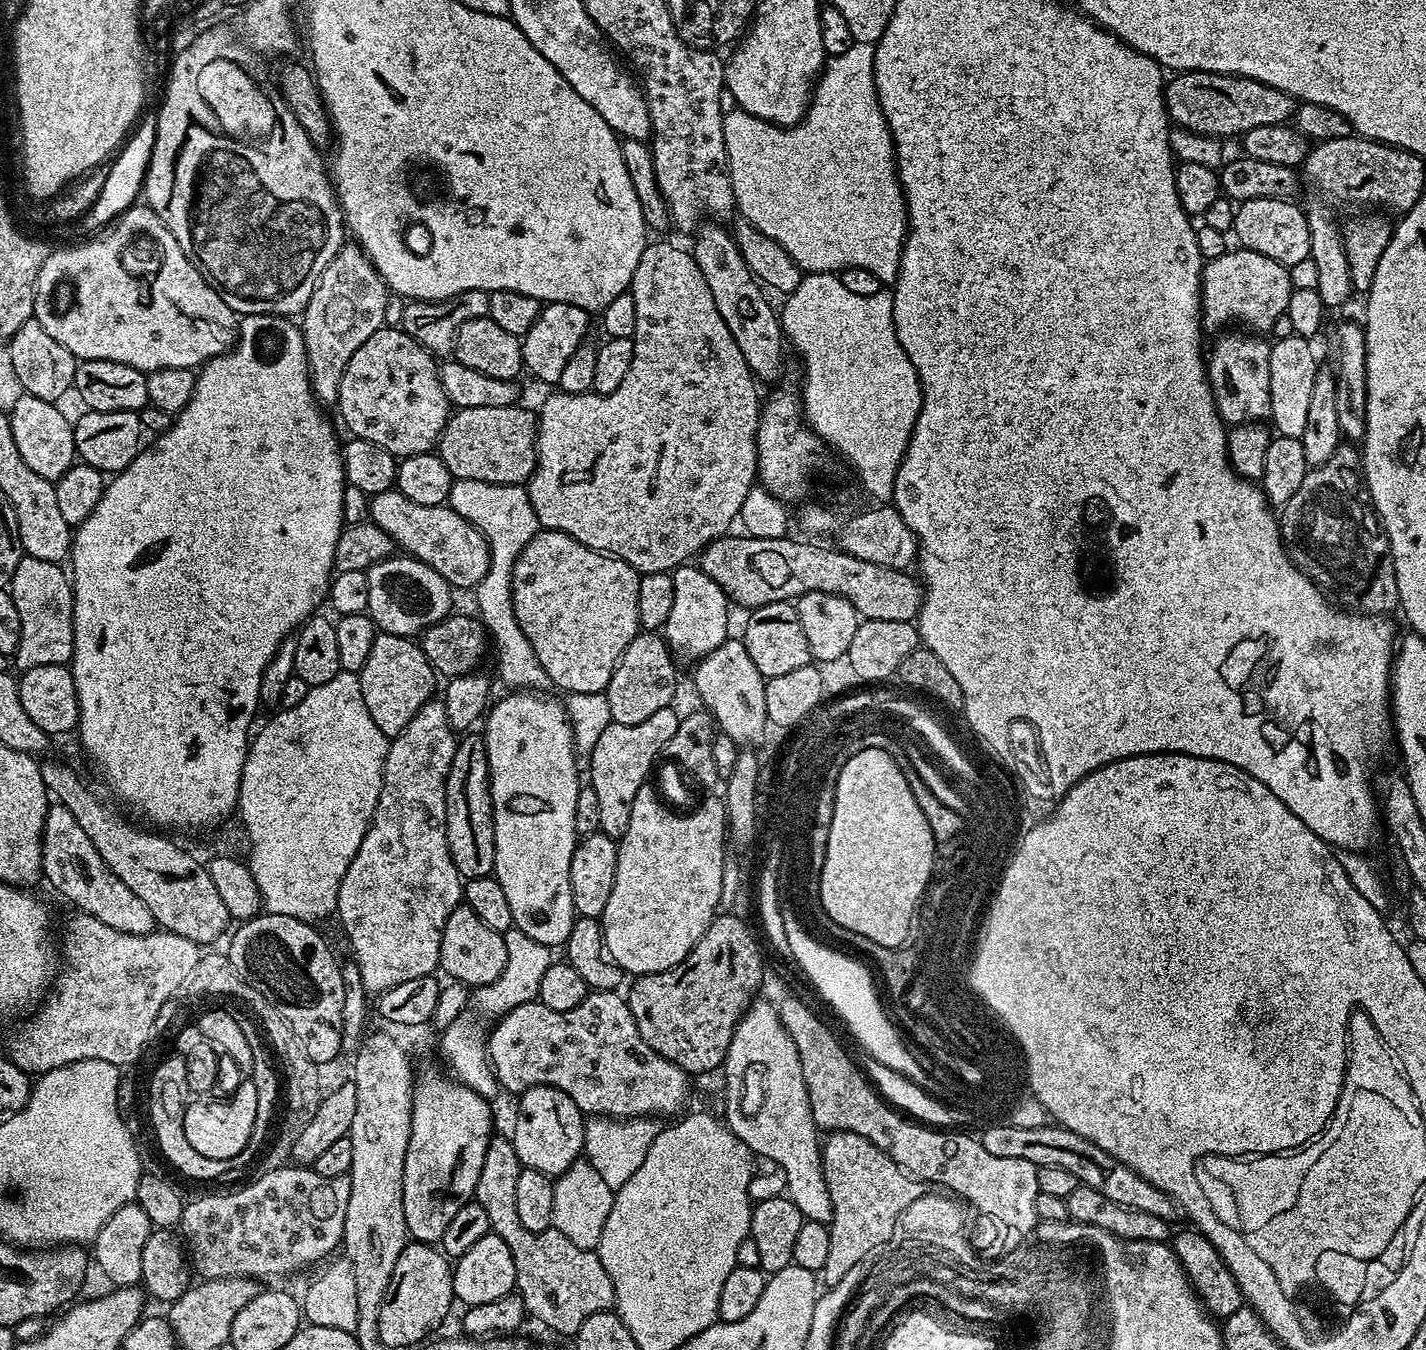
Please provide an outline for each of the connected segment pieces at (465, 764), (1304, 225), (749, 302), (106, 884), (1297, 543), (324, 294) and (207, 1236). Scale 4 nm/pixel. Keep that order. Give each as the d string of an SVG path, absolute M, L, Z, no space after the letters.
M465 735L457 743L454 762L450 762L450 774L446 778L446 838L450 846L450 858L454 858L454 866L464 880L493 875L496 851L492 775L488 769L488 755L483 735Z
M1254 198L1245 200L1237 207L1232 232L1237 236L1239 247L1258 250L1258 254L1266 254L1266 258L1274 258L1274 262L1285 264L1288 269L1294 262L1302 262L1312 255L1310 242L1310 226L1308 213L1302 207L1292 204L1291 199Z
M704 222L695 229L696 241L690 245L692 257L696 259L698 270L702 270L702 278L706 278L706 286L710 286L710 295L714 297L714 306L718 306L722 322L726 322L730 334L734 334L734 342L738 342L738 350L742 350L742 358L746 358L752 375L760 382L776 380L784 364L784 344L786 346L777 309L772 309L771 302L764 297L765 289L739 252L733 233L720 224L723 223Z
M59 802L53 803L46 814L42 876L73 904L73 909L98 918L98 922L106 922L106 926L114 926L114 930L122 930L122 934L146 934L157 927L149 907L111 872L90 836L78 824L78 819Z
M1341 442L1337 449L1334 450L1334 454L1330 454L1330 458L1326 458L1326 462L1309 467L1308 473L1302 479L1302 484L1295 491L1294 496L1289 501L1286 501L1279 509L1278 523L1280 525L1280 539L1287 545L1288 556L1292 559L1292 563L1298 565L1317 586L1324 589L1325 593L1331 594L1341 605L1347 606L1349 609L1366 612L1369 616L1382 616L1392 614L1392 611L1395 613L1399 609L1398 582L1396 581L1394 566L1392 565L1392 551L1388 545L1388 539L1380 523L1380 518L1376 515L1375 508L1372 507L1372 501L1368 499L1366 485L1360 473L1361 468L1361 449L1352 442Z
M355 242L345 243L326 270L322 270L314 286L314 294L310 294L310 302L302 313L308 377L312 392L321 405L335 405L342 374L346 374L346 362L354 358L354 350L358 350L358 346L362 346L370 334L385 327L389 295L378 270Z
M291 1166L292 1168L272 1168L264 1172L253 1184L240 1188L237 1192L228 1192L225 1196L200 1196L197 1200L189 1199L184 1206L184 1213L178 1225L179 1235L186 1245L187 1255L190 1257L191 1267L197 1277L205 1280L214 1278L230 1278L231 1276L245 1276L257 1282L272 1280L275 1276L288 1276L307 1264L314 1264L323 1256L331 1257L332 1251L341 1247L344 1239L344 1227L346 1226L346 1205L350 1203L350 1178L339 1176L338 1178L322 1178L317 1172L313 1172L308 1166Z

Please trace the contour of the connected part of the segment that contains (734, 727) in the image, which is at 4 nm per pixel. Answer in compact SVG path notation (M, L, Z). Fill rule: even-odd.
M743 639L724 640L718 650L701 656L695 668L696 673L693 674L692 680L696 683L696 692L704 703L701 705L711 712L717 729L723 735L734 738L741 746L752 746L755 740L762 739L764 728L769 727L764 689L766 678L758 670L758 666L754 666L750 654L746 654Z

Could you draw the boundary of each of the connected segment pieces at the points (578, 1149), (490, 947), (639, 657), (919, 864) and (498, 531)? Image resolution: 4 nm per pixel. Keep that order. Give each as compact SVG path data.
M534 1086L519 1093L520 1109L516 1112L516 1125L510 1131L510 1139L521 1165L542 1174L557 1178L584 1150L585 1113L574 1106L574 1098L554 1086Z
M461 902L450 918L446 918L446 926L442 930L439 971L445 972L449 981L457 980L475 990L494 982L498 974L502 974L507 953L504 933L490 930L490 926L486 926L486 922L482 922L468 904Z
M659 631L637 632L630 646L626 646L622 658L616 663L616 669L606 689L612 723L646 722L650 714L658 714L658 710L669 707L673 703L672 695L676 692L675 662L677 663L672 649Z
M880 749L862 750L838 774L829 844L820 871L821 905L845 933L870 938L878 946L899 948L909 939L916 907L925 899L937 851L937 840L932 837L930 826L922 810L918 810L918 802L914 802L914 794L894 759Z
M453 480L452 489L446 501L448 507L453 508L462 518L471 522L484 535L490 550L490 570L486 570L486 578L478 582L474 590L476 608L479 619L488 629L494 641L494 656L496 652L496 672L508 690L544 690L550 681L546 670L542 670L542 662L538 662L538 654L534 654L534 646L522 634L518 626L518 618L514 618L514 602L512 601L512 571L522 550L528 545L537 532L541 531L538 518L534 514L534 506L530 506L528 489L524 484L495 484L494 482L474 482L473 480Z

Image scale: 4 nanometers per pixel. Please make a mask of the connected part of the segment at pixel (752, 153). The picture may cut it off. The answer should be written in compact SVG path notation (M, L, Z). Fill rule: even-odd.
M854 42L850 46L850 50L846 50L846 54L831 57L825 63L824 70L816 82L812 93L812 102L808 106L808 113L804 115L799 124L791 126L771 124L762 118L751 116L749 112L744 112L741 108L733 107L731 110L725 111L724 114L724 137L726 138L728 169L732 179L732 193L736 199L735 207L738 212L740 208L739 215L767 238L773 239L778 246L782 246L804 274L809 272L835 272L839 274L848 268L858 268L870 270L870 274L874 274L874 278L878 278L881 285L892 286L895 285L896 275L900 269L904 240L908 237L908 207L904 201L904 192L900 189L900 180L896 176L896 147L876 93L876 83L874 82L875 53L875 44Z

